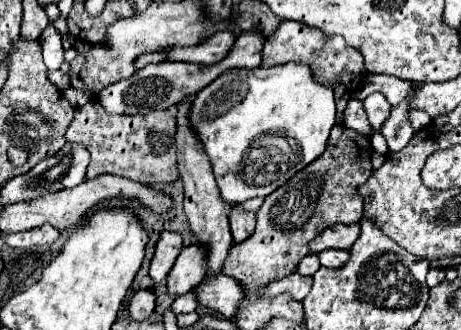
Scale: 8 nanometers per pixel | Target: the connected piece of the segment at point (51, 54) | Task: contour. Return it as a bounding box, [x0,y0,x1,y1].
[40,26,64,70]

